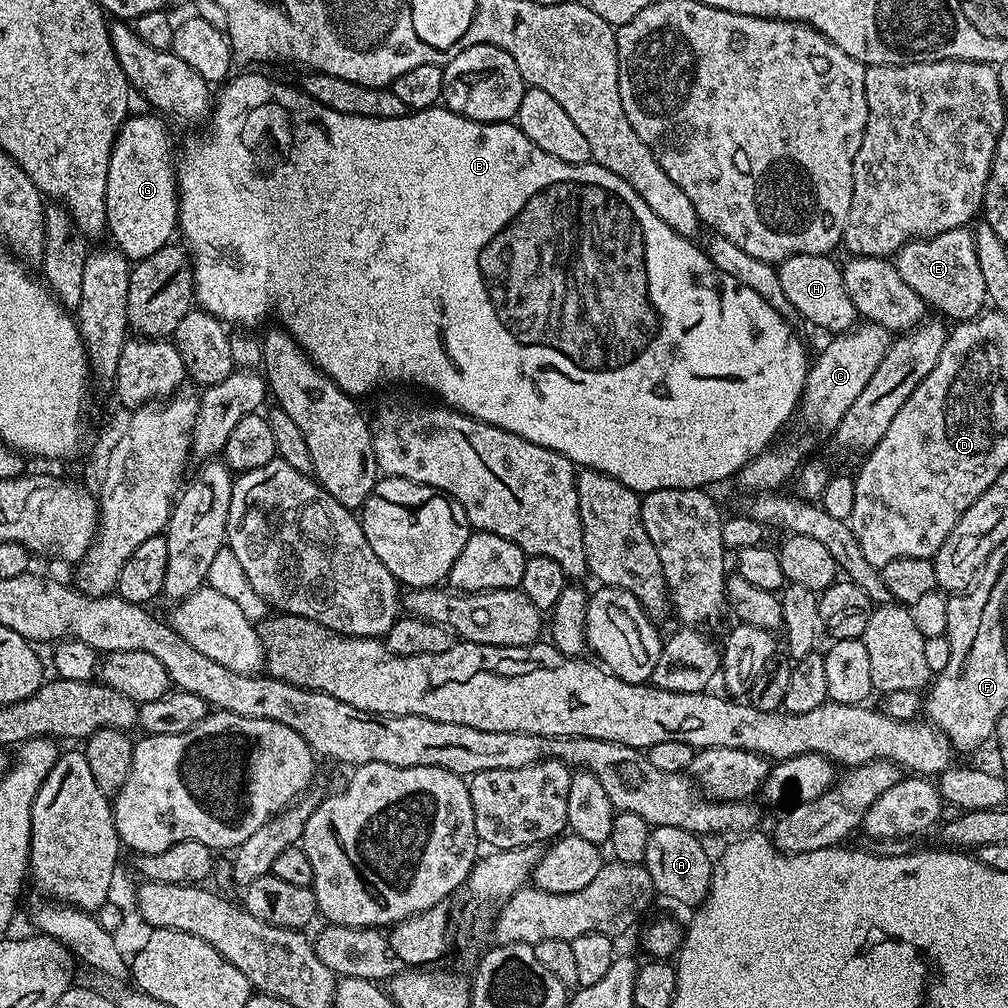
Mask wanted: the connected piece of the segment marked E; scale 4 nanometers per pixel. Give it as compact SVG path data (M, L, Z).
M969 227L944 231L926 240L911 240L896 253L894 263L898 274L902 274L902 282L921 296L925 305L932 307L933 304L941 312L937 313L949 321L972 320L985 311L989 303L978 263L975 235Z

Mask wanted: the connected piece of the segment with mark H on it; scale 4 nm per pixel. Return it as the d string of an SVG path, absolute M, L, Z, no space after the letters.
M798 254L786 258L778 265L780 281L782 282L782 290L786 294L786 298L790 298L790 306L794 306L797 317L809 320L812 324L817 324L820 328L825 328L828 334L839 334L849 331L856 327L858 323L858 313L854 302L850 302L850 294L846 294L846 282L844 281L844 273L841 265L832 261L831 255L815 256L814 254Z

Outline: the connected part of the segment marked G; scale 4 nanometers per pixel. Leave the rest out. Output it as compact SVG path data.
M132 114L125 120L124 125L121 126L120 132L116 136L115 142L112 144L110 170L106 174L106 222L108 223L106 232L109 237L112 235L113 241L111 240L111 243L114 245L116 251L122 253L130 262L145 260L146 258L150 258L150 254L162 250L173 239L174 231L178 226L178 185L174 171L174 156L172 160L172 140L168 137L167 126L163 124L165 121L161 119L159 115L151 115L152 116L136 116L136 114Z

